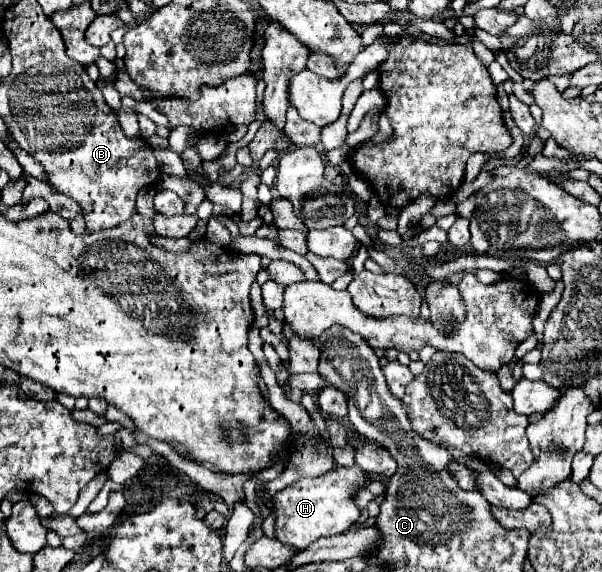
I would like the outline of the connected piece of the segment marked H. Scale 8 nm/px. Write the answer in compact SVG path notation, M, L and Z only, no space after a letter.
M358 465L346 469L336 467L320 477L302 477L296 483L288 485L280 493L274 495L274 515L276 515L276 537L298 549L314 543L318 537L332 537L344 533L350 525L354 525L360 517L360 509L354 503L356 493L370 485L372 475L366 475Z

